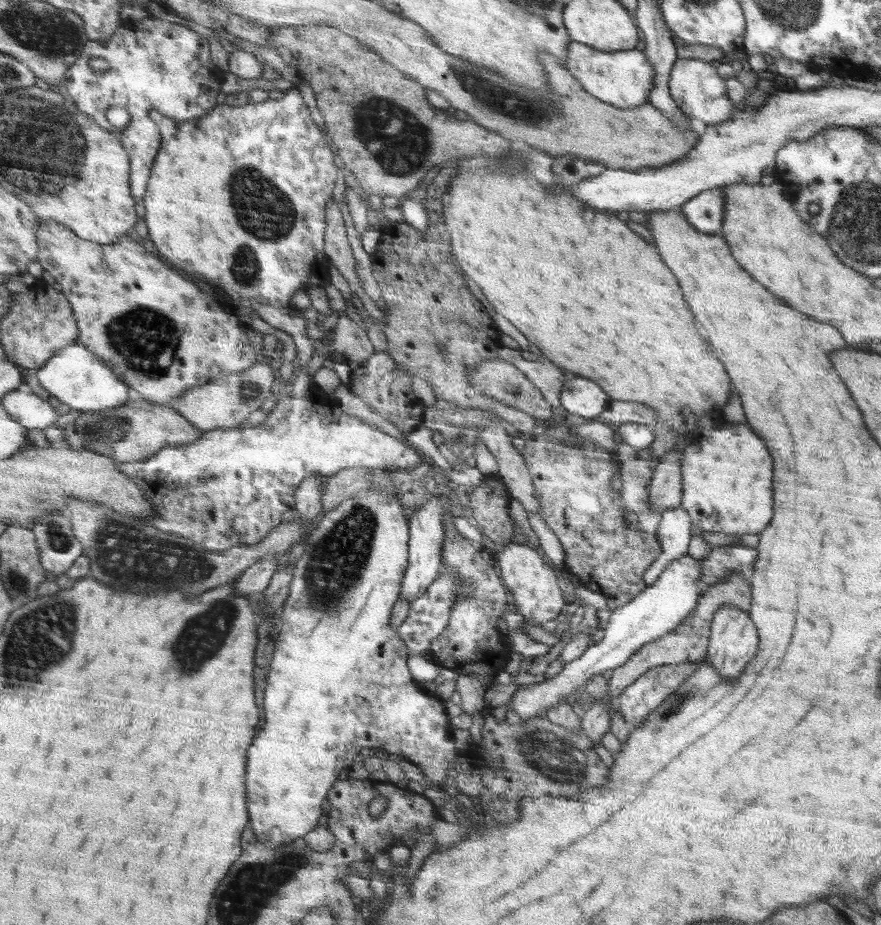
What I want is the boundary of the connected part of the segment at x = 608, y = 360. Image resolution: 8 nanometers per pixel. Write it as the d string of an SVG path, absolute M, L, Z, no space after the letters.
M472 160L456 163L461 172L450 180L452 190L442 194L444 218L460 268L480 287L495 312L508 318L556 366L586 378L596 378L614 400L646 404L656 412L658 423L680 430L683 436L676 447L659 458L653 470L648 501L650 507L661 514L682 505L680 458L688 444L687 433L697 428L696 422L702 416L726 406L732 384L724 364L712 354L706 338L698 332L694 314L684 302L676 276L664 266L656 248L626 228L611 211L594 210L594 220L586 224L582 218L586 206L566 188L556 188L546 194L532 176L492 172L494 161L490 161L490 166L486 164L488 172L480 162L486 164Z

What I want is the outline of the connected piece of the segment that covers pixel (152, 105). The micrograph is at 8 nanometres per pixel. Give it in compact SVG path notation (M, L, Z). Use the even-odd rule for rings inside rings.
M150 15L145 20L136 21L136 26L122 27L113 35L112 40L91 41L84 48L81 58L68 72L67 90L77 106L80 106L80 110L95 118L104 128L111 130L128 149L132 162L132 190L136 188L134 197L140 202L144 201L144 196L148 194L148 186L151 184L160 149L163 147L163 131L158 123L158 116L166 115L177 121L189 121L206 116L221 106L220 94L224 94L224 82L228 82L228 78L225 76L226 72L213 60L212 40L190 30L186 25L180 25L180 22L169 22ZM97 58L105 59L111 68L103 74L92 70L90 60ZM114 106L132 111L132 126L122 130L110 122L108 111Z

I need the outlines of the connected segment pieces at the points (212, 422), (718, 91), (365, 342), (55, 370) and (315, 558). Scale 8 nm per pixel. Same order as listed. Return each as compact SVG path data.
M256 362L250 369L236 372L230 376L222 376L208 384L202 384L184 392L176 398L180 405L178 412L188 417L194 425L205 431L220 429L235 429L244 422L260 404L270 396L274 384L274 368L268 364Z
M680 59L671 70L670 94L675 100L676 107L688 116L704 121L706 125L726 123L732 116L733 103L727 95L727 80L717 74L715 63L702 62L702 60Z
M343 314L337 319L335 336L329 345L332 351L344 356L351 369L363 365L376 352L368 338L367 328Z
M80 340L60 350L44 368L38 371L38 377L42 385L61 402L70 404L76 410L84 410L84 412L117 408L138 398L128 382L112 369L112 365L108 365L104 357L88 349L86 343Z
M388 484L367 489L322 515L309 536L309 544L293 569L288 598L280 608L274 660L268 671L264 696L264 728L252 746L248 786L252 786L250 828L258 841L280 847L318 826L322 802L340 770L352 764L362 748L384 748L390 758L408 760L437 785L458 762L448 718L440 700L418 690L408 672L407 644L392 629L391 617L410 564L410 523L398 497L398 487Z

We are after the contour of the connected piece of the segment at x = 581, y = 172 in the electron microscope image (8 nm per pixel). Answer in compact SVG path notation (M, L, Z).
M556 155L553 160L553 174L561 183L574 185L584 179L599 176L607 168L598 162L590 162L576 155Z

